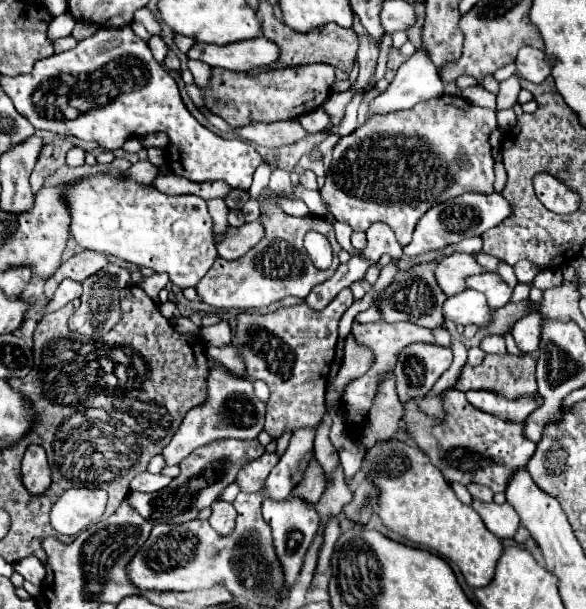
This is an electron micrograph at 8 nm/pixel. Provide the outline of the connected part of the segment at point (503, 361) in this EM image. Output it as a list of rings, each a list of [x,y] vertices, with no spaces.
[[[488,354],[480,366],[468,366],[466,364],[460,370],[458,382],[454,386],[450,386],[450,388],[462,390],[462,392],[468,392],[468,390],[494,390],[494,392],[500,392],[502,396],[506,396],[508,400],[516,400],[516,398],[522,398],[526,394],[536,392],[534,366],[536,366],[536,360],[534,360],[532,354],[522,354],[522,356]]]

